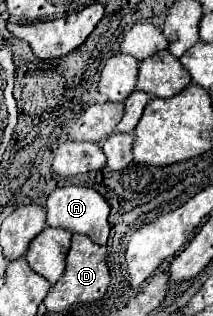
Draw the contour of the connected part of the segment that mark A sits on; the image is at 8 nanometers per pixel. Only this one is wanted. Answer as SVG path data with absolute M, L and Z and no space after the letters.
M80 185L54 189L48 195L46 211L48 211L46 223L50 227L62 227L62 229L68 229L72 233L82 233L82 235L88 235L94 243L106 245L108 233L110 233L110 223L108 223L110 205L106 203L106 199L98 191L94 191L90 187L80 187Z

